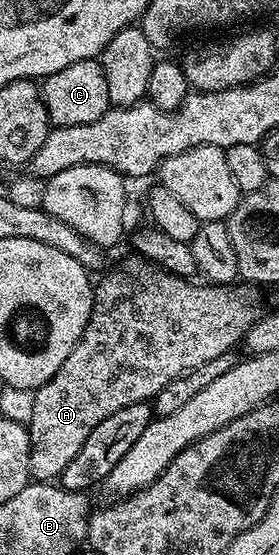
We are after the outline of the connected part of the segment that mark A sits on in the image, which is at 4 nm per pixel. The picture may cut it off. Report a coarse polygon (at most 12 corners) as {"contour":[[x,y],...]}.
{"contour":[[136,255],[33,394],[29,475],[49,483],[115,411],[234,352],[241,283]]}

